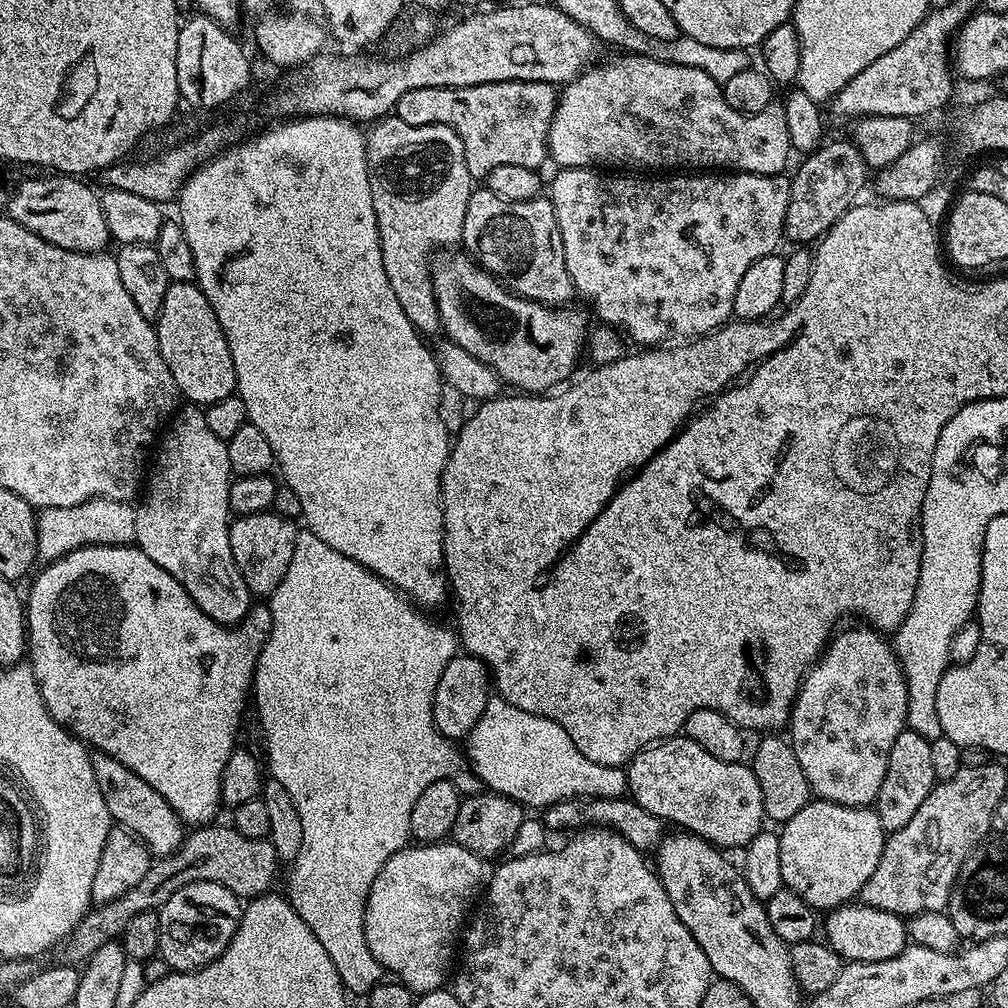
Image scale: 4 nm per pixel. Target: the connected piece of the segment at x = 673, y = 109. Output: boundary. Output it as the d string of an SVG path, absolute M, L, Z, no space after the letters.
M636 55L618 56L617 60L589 67L563 85L548 131L551 163L560 168L731 170L759 176L779 176L785 171L794 149L783 103L770 103L762 111L747 116L728 105L722 84L702 70Z

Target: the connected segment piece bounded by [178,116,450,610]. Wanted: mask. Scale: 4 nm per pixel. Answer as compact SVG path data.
M302 116L299 118L288 118L283 122L276 122L269 132L264 132L261 136L245 139L243 142L233 144L223 154L212 157L207 164L192 173L184 182L184 188L180 191L178 205L180 204L180 216L178 223L186 234L186 242L190 244L190 254L194 256L194 266L196 267L195 283L200 285L202 294L206 294L206 302L214 306L214 314L224 331L226 342L230 346L230 358L234 358L234 370L236 371L236 392L242 402L245 403L245 414L247 423L253 424L262 432L262 435L270 444L275 460L275 467L284 475L283 483L294 494L298 494L298 502L302 502L300 511L303 523L307 531L314 533L326 546L334 546L338 554L346 554L346 558L354 558L366 570L370 570L374 575L382 577L387 584L391 584L397 592L403 594L409 601L415 602L421 609L436 608L444 599L449 599L450 589L448 578L444 570L444 507L440 504L440 479L444 473L444 467L448 461L448 450L450 447L450 432L444 425L444 416L440 413L440 388L442 381L440 371L436 365L436 357L431 347L427 348L423 344L421 333L416 331L416 327L406 318L402 311L402 306L398 306L398 297L394 295L394 290L390 290L390 278L386 278L386 270L382 266L382 246L378 238L378 222L374 214L374 198L370 194L370 178L368 177L368 163L366 162L366 136L359 123L344 120L341 116Z

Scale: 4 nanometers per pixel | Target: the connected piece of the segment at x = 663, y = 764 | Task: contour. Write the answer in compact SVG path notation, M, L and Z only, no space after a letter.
M683 734L653 744L634 757L627 765L628 792L642 810L650 810L659 820L675 826L677 829L701 836L709 844L721 850L737 848L743 850L748 843L765 827L766 817L762 806L762 790L758 778L754 778L747 763L722 762L714 754L706 754L698 742L689 740Z

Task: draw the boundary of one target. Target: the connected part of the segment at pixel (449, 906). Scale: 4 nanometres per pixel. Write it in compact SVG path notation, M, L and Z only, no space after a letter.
M437 842L423 846L406 846L401 852L394 853L386 862L386 866L382 866L378 878L374 878L374 882L368 891L368 901L364 903L366 942L370 946L374 958L378 958L380 965L389 973L393 972L393 974L396 975L393 977L398 978L399 983L407 984L413 993L423 994L432 992L436 988L445 987L450 973L444 968L444 960L454 960L454 957L448 953L448 940L458 940L458 937L452 932L452 924L456 924L456 920L452 920L452 916L463 916L463 914L460 913L460 900L468 900L472 905L477 903L481 893L477 890L476 884L486 884L486 868L484 872L484 864L485 861L481 859L481 857L474 855L470 850L466 850L461 844L455 842Z

